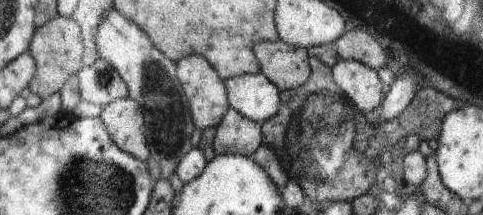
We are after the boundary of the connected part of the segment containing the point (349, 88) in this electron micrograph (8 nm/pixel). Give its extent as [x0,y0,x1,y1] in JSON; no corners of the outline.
[332,60,383,115]

